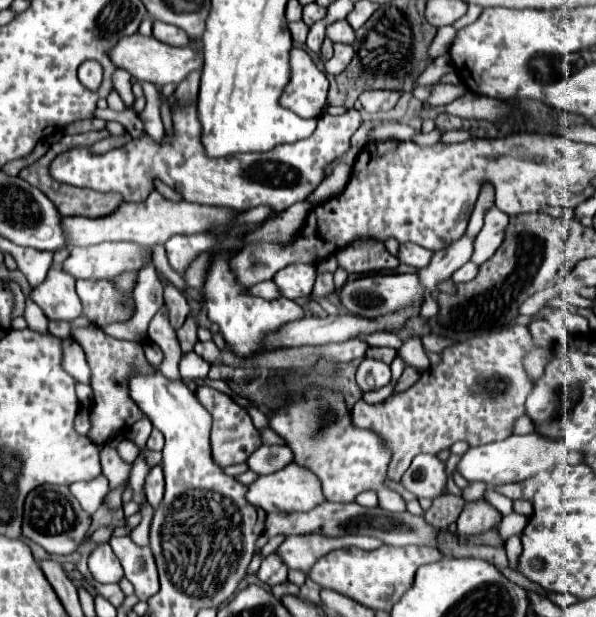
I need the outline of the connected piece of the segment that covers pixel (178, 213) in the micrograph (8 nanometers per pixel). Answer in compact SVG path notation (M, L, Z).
M153 190L146 202L142 204L122 204L112 216L104 218L82 218L72 216L64 218L62 226L68 234L68 246L92 246L102 242L134 242L146 248L156 244L164 244L174 234L196 234L208 232L218 224L228 224L238 212L230 208L214 208L214 206L200 206L190 202L172 202L164 198L160 192Z

